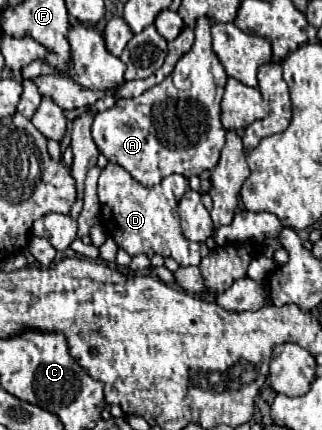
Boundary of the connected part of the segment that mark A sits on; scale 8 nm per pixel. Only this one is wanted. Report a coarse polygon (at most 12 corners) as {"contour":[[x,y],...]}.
{"contour":[[211,19],[173,73],[95,115],[143,187],[201,175],[225,145]]}

